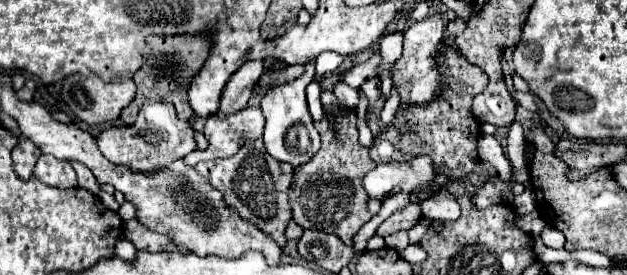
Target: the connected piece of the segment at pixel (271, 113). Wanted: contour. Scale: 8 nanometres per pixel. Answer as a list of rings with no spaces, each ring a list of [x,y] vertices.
[[[306,62],[304,74],[284,86],[278,88],[268,88],[268,92],[262,96],[262,114],[266,120],[264,126],[264,146],[266,152],[282,162],[290,162],[292,166],[302,166],[306,164],[318,150],[320,150],[320,136],[312,124],[312,118],[308,114],[308,104],[306,104],[306,86],[314,80],[315,62]]]

